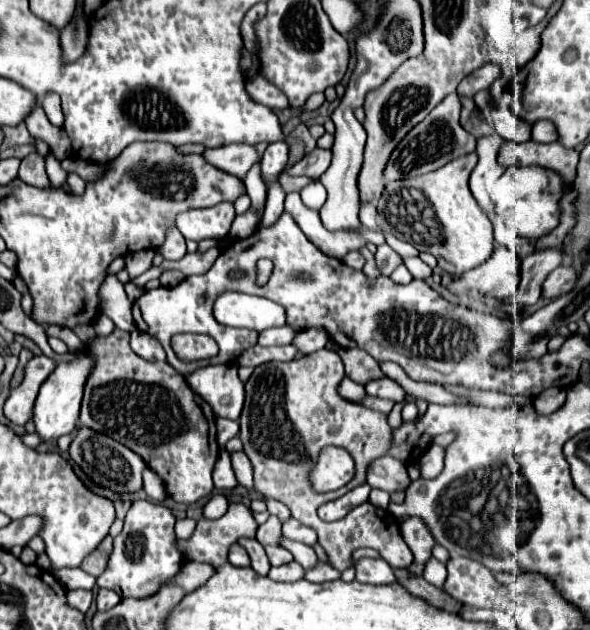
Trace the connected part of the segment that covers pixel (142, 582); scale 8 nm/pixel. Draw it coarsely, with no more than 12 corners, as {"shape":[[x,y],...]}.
{"shape":[[135,500],[99,588],[145,598],[179,572],[175,516]]}

